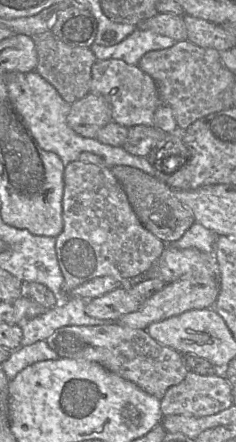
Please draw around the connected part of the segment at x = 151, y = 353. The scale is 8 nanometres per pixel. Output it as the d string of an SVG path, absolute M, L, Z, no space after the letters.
M118 323L72 325L57 329L45 341L61 358L96 362L159 400L170 387L181 383L189 372L183 354L154 340L146 329L130 328Z

